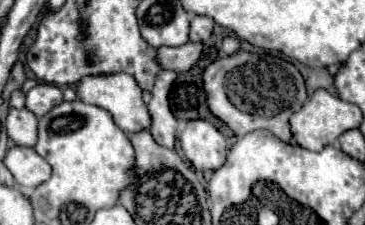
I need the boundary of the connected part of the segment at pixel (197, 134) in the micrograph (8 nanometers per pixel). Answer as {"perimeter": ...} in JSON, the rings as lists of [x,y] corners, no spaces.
{"perimeter":[[[195,119],[187,123],[179,143],[197,171],[215,171],[227,159],[227,141],[209,121]]]}

